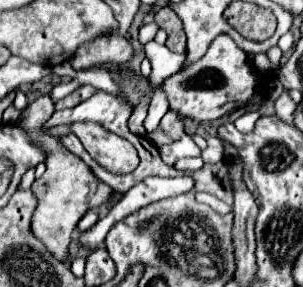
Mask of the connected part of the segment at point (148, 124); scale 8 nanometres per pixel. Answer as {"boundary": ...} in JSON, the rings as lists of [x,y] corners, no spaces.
{"boundary":[[[157,88],[155,96],[153,96],[153,100],[151,100],[151,106],[149,106],[149,114],[147,114],[147,118],[145,118],[145,130],[147,130],[147,132],[157,130],[157,126],[159,126],[159,122],[161,122],[161,118],[165,116],[167,110],[169,110],[167,98],[165,98],[163,90]]]}

